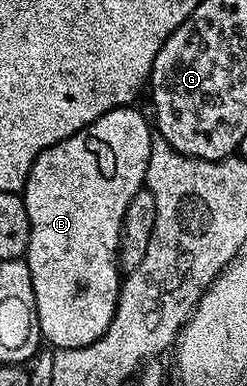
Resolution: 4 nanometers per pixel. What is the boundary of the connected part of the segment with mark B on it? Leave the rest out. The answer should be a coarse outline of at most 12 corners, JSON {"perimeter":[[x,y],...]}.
{"perimeter":[[115,107],[34,161],[26,262],[45,344],[116,312],[154,131]]}

